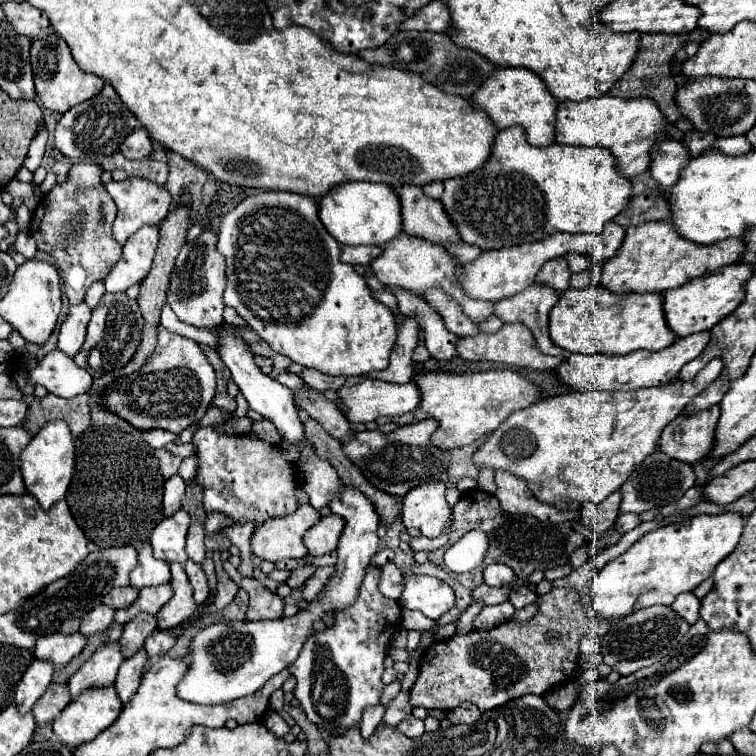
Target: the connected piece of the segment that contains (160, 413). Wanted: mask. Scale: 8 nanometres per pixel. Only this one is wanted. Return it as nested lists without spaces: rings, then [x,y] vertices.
[[[157,328],[157,346],[149,360],[133,374],[117,378],[101,394],[101,406],[133,424],[137,430],[165,428],[179,434],[189,424],[201,420],[217,392],[217,378],[207,356],[197,342]]]

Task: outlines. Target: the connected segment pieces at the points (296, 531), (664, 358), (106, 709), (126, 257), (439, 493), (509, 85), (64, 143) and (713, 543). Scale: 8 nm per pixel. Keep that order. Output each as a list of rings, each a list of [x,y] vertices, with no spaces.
[[[309,504],[299,506],[297,512],[285,518],[267,520],[261,528],[253,532],[251,546],[255,556],[267,562],[305,558],[309,552],[303,544],[303,536],[319,520],[321,520],[319,510],[315,510]]]
[[[709,332],[691,334],[687,338],[677,338],[675,344],[659,352],[635,350],[625,356],[605,356],[605,354],[565,354],[565,362],[557,366],[559,378],[573,386],[575,390],[637,390],[649,386],[665,386],[671,382],[683,364],[697,358],[709,342]]]
[[[113,686],[91,688],[89,692],[83,692],[77,700],[69,702],[63,708],[63,712],[53,720],[51,726],[53,726],[53,732],[69,746],[69,750],[75,750],[77,746],[81,746],[85,742],[91,742],[97,734],[101,734],[105,728],[109,728],[117,720],[121,708],[123,708],[123,704],[121,704]]]
[[[145,226],[135,232],[127,242],[121,260],[105,278],[107,292],[125,292],[135,282],[141,282],[151,268],[155,248],[159,242],[159,230]]]
[[[429,482],[403,496],[401,520],[405,528],[417,528],[427,538],[439,538],[445,524],[453,520],[453,510],[445,500],[445,484]]]
[[[499,68],[489,80],[473,94],[473,104],[489,112],[489,118],[497,128],[523,126],[527,140],[533,146],[547,148],[555,144],[555,122],[557,122],[557,98],[545,88],[545,82],[527,68]]]
[[[105,84],[105,88],[101,90],[99,96],[95,96],[93,100],[87,100],[87,102],[81,102],[81,104],[73,106],[71,110],[67,110],[61,116],[61,120],[59,120],[57,128],[55,128],[55,144],[69,158],[99,162],[103,158],[113,156],[119,150],[121,142],[135,128],[137,128],[137,118],[121,102],[117,92],[113,90],[113,86]]]
[[[727,512],[727,514],[717,514],[717,516],[701,514],[701,516],[683,518],[679,522],[667,524],[655,532],[645,534],[625,554],[617,556],[603,570],[599,570],[597,578],[593,580],[591,598],[595,604],[597,616],[601,620],[621,620],[621,618],[633,614],[635,610],[649,608],[655,604],[671,606],[679,594],[693,592],[703,580],[707,580],[713,574],[715,566],[737,548],[741,532],[743,532],[743,524],[745,524],[745,520],[737,512]]]

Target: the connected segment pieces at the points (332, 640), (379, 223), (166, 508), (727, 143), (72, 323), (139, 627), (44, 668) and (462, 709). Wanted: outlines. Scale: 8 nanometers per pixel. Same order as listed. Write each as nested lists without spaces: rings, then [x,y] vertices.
[[[371,566],[359,588],[357,602],[335,614],[333,628],[313,632],[301,656],[289,666],[289,672],[297,678],[295,698],[323,736],[341,736],[349,728],[359,726],[363,710],[379,704],[383,658],[399,628],[401,608],[397,600],[389,600],[377,590],[377,582],[379,568]]]
[[[353,182],[333,188],[319,202],[319,218],[341,246],[383,246],[403,232],[401,198],[385,184]]]
[[[173,476],[165,482],[165,492],[163,492],[163,512],[165,516],[171,516],[181,508],[181,500],[185,496],[185,482],[179,476]]]
[[[733,136],[733,138],[721,138],[715,142],[717,150],[729,156],[741,156],[741,154],[749,154],[753,152],[753,146],[749,144],[749,140],[745,140],[745,136]]]
[[[85,302],[69,308],[67,318],[59,328],[59,350],[69,354],[71,358],[81,350],[89,318],[91,318],[91,308]]]
[[[139,614],[135,620],[131,620],[123,628],[123,634],[121,634],[121,640],[119,640],[123,658],[131,658],[133,654],[137,654],[143,648],[145,638],[149,634],[153,634],[155,630],[157,630],[157,622],[149,614]]]
[[[43,660],[31,662],[25,676],[17,684],[17,692],[15,692],[15,706],[21,714],[29,712],[31,706],[45,694],[45,690],[51,684],[51,674],[53,674],[53,666],[49,662]]]
[[[465,702],[465,704],[453,708],[447,714],[451,724],[475,724],[479,720],[479,716],[481,716],[481,710],[475,704],[471,704],[471,702]]]

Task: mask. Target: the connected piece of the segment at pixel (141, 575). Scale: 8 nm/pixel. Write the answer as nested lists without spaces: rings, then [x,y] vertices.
[[[145,544],[139,550],[139,564],[131,572],[131,588],[145,588],[145,586],[161,586],[171,580],[169,574],[169,564],[163,560],[153,560],[151,544]]]

